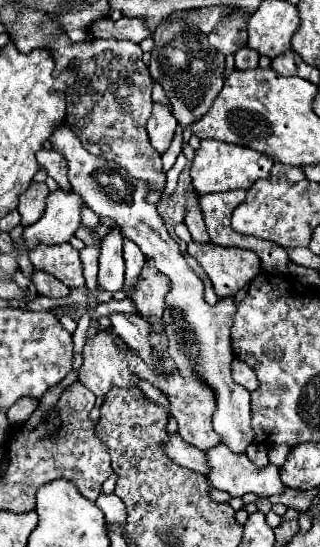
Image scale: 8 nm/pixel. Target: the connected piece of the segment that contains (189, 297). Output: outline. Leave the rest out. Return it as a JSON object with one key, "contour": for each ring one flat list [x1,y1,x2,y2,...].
{"contour":[[66,124,58,126,54,132,56,134,50,136,52,150,60,152,68,160,68,180,72,184,72,190,78,192,88,204,88,208,94,210,98,216,112,218,120,226,124,236,136,242,138,248,144,252,144,256,152,258,156,268,170,278,172,288,166,294,166,310,164,310,168,354,176,362,180,374,190,376,196,372,206,384,214,388,216,402,218,402,216,412,212,416,214,430,216,434,220,434,222,442,232,452,246,454,246,448,254,440,252,420,250,420,250,392,238,386,230,376,230,362,234,358,230,348,230,326,232,326,232,316,236,312,234,298,220,298,216,306,206,304,202,280,188,268,186,260,180,254,178,244,166,232,166,226,156,212,156,206,146,202,146,196,150,192,148,182,140,182,138,178,132,178,124,168,116,166,116,162,86,152,80,140,72,134,72,130]]}

